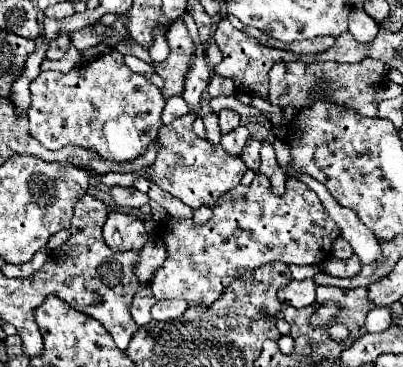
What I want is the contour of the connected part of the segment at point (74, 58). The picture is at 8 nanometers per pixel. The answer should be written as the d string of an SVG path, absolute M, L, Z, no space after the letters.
M71 46L61 60L43 60L41 70L59 70L65 74L65 72L73 70L79 64L79 60L81 60L81 52Z

